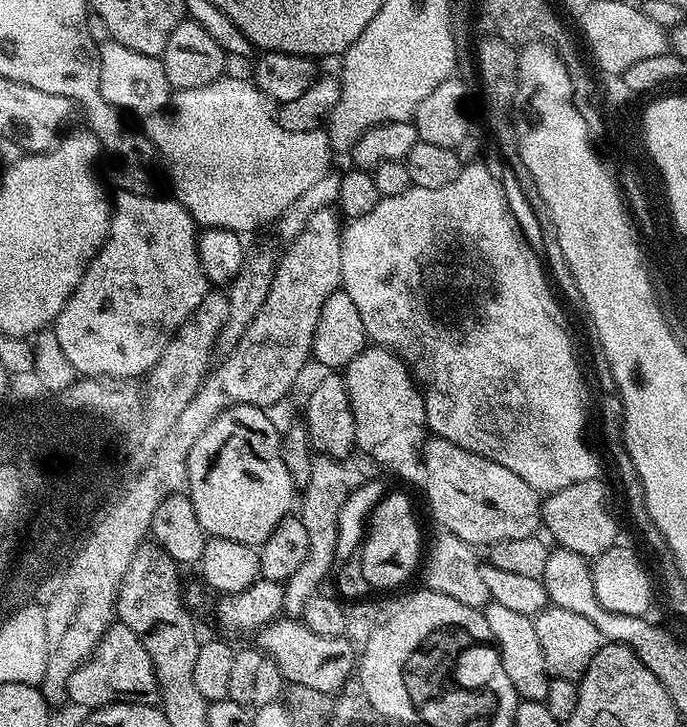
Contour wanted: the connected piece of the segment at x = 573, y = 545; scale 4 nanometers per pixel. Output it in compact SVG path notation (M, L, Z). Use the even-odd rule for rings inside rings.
M597 478L574 482L574 486L566 486L543 497L542 524L545 529L548 527L549 534L556 539L559 547L595 558L617 543L616 520L608 509L608 492L602 481Z

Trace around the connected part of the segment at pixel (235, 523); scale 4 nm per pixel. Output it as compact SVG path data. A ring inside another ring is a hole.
M235 404L206 426L190 450L186 494L192 499L194 514L198 514L198 526L202 526L209 537L230 538L230 542L259 546L270 538L274 526L293 511L294 487L280 453L282 432L280 428L276 429L275 422L268 415L263 408Z

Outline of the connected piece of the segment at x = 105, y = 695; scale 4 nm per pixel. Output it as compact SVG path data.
M116 622L106 630L103 638L97 642L92 657L74 674L70 674L68 700L81 704L84 710L95 710L113 702L155 705L160 698L160 687L156 681L156 671L146 654L146 646L138 642L134 630Z

